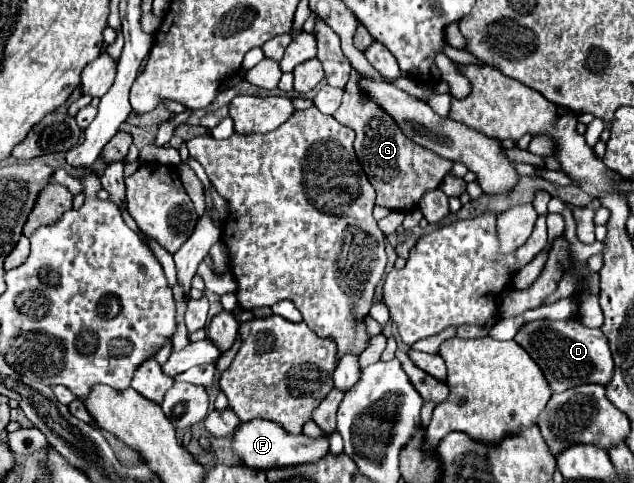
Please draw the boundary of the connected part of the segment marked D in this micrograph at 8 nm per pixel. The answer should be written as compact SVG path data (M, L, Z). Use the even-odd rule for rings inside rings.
M572 316L568 320L534 320L528 322L514 340L532 356L532 360L540 366L548 386L552 392L564 392L566 388L574 388L578 384L606 384L612 372L612 356L608 348L606 336L596 328L586 328L580 316Z

